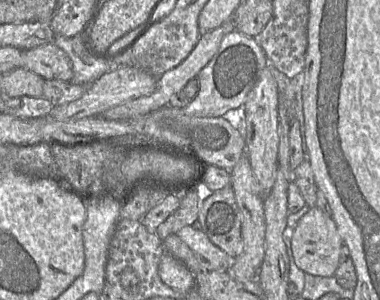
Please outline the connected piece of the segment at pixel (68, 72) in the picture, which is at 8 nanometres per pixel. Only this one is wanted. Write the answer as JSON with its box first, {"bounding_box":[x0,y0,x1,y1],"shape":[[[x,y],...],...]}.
{"bounding_box":[20,42,73,82],"shape":[[[53,42],[23,50],[20,67],[30,70],[44,80],[69,82],[73,77],[70,58]]]}

